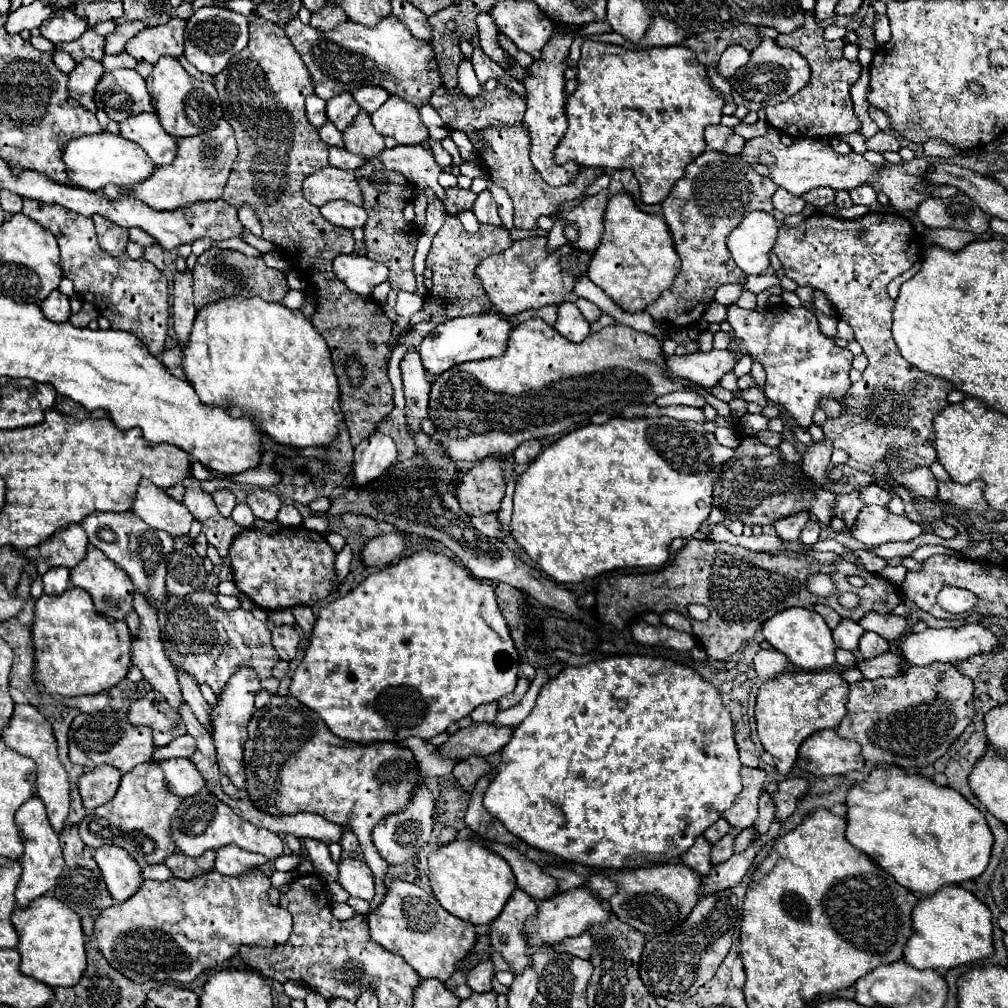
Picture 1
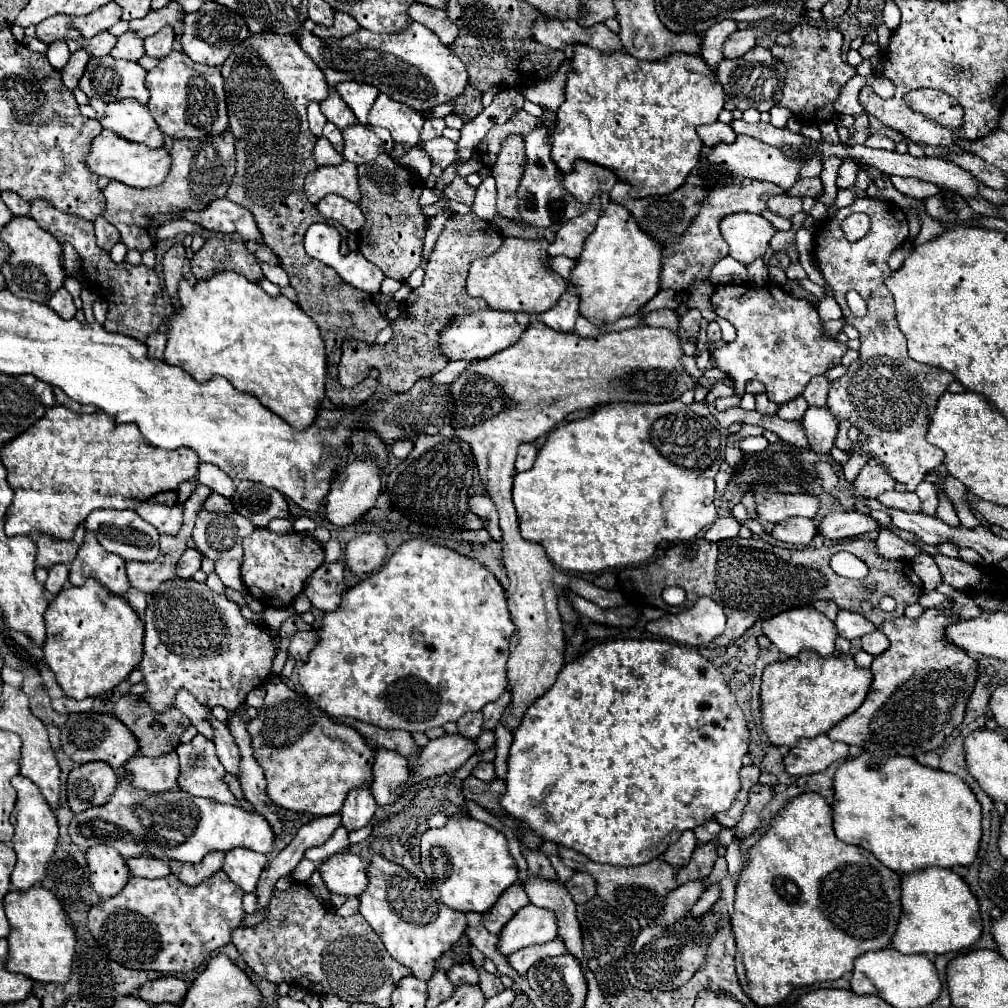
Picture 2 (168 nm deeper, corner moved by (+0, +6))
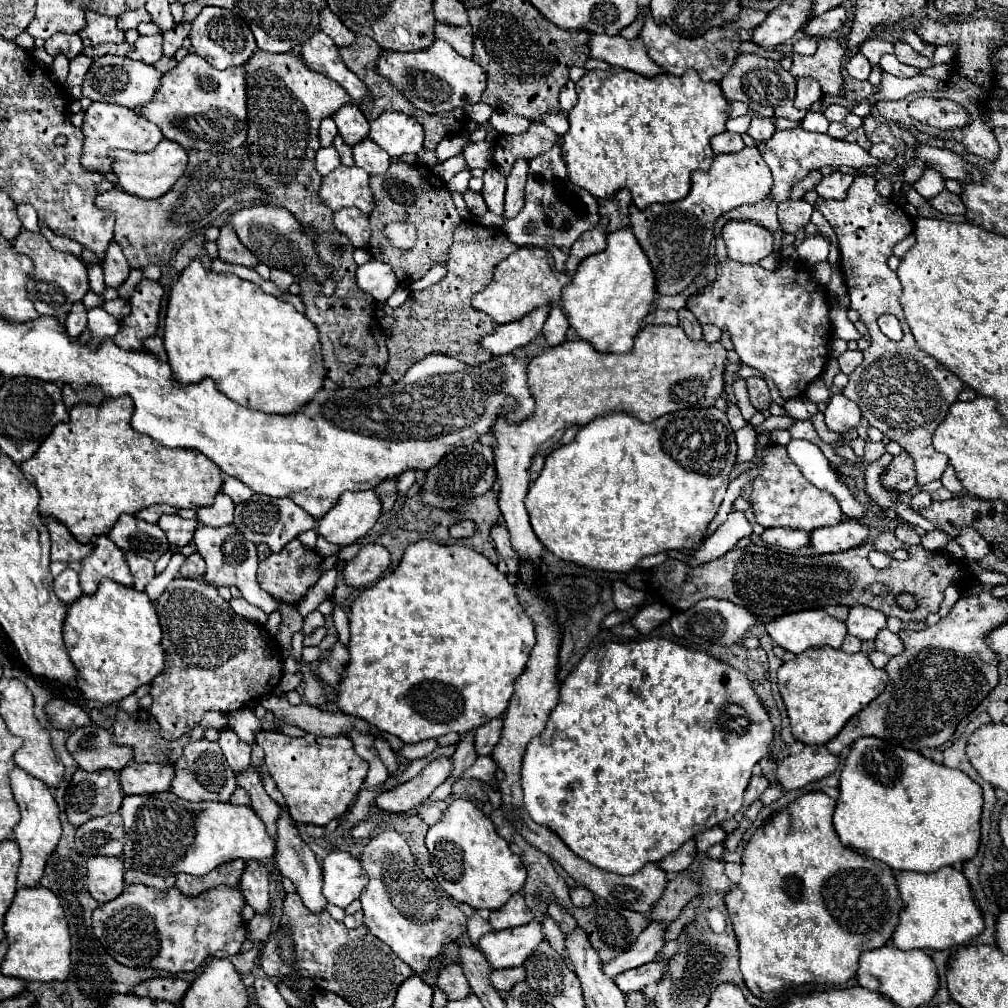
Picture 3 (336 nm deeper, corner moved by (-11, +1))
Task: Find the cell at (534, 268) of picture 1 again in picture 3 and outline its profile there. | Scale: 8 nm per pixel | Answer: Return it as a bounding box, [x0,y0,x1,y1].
[471,248,571,324]

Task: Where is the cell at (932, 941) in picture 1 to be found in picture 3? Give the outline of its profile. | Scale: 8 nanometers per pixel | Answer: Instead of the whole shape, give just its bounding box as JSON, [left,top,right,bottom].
[893,866,985,950]

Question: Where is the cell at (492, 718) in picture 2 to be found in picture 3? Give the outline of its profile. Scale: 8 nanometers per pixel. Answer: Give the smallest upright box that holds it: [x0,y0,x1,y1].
[475,718,503,756]

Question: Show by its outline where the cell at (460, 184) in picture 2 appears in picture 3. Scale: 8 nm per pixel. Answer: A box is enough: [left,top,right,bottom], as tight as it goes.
[463,190,487,216]

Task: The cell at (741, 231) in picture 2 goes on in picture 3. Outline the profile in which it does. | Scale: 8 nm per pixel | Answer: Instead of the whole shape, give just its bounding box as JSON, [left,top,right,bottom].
[723,222,773,264]

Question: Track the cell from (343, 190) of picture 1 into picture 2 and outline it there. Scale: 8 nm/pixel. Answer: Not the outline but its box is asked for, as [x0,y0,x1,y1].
[304,161,360,205]

